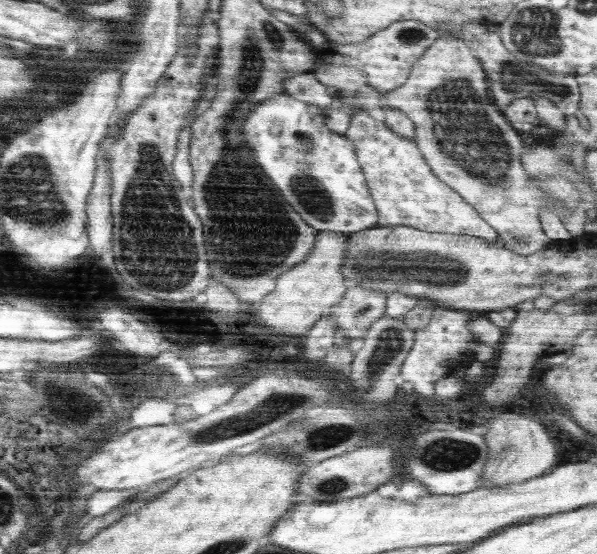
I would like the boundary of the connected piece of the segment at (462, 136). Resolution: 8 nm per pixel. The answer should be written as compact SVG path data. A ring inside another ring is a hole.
M454 35L439 37L416 61L408 81L394 93L368 89L366 75L360 69L334 69L332 65L320 65L320 59L317 59L310 71L331 95L338 95L340 100L335 104L344 116L365 111L374 119L384 122L386 119L382 111L384 107L390 107L400 109L408 119L412 119L416 129L414 139L434 175L460 194L462 200L484 218L497 233L501 244L514 253L530 255L551 245L542 230L540 207L547 206L558 213L554 211L557 205L563 205L565 209L575 211L580 192L570 179L560 175L552 179L544 174L526 177L520 163L520 153L524 151L520 137L506 123L498 105L490 101L486 93L486 73L481 62L478 63L478 59L470 55L466 45L464 40ZM549 197L556 197L557 201Z

